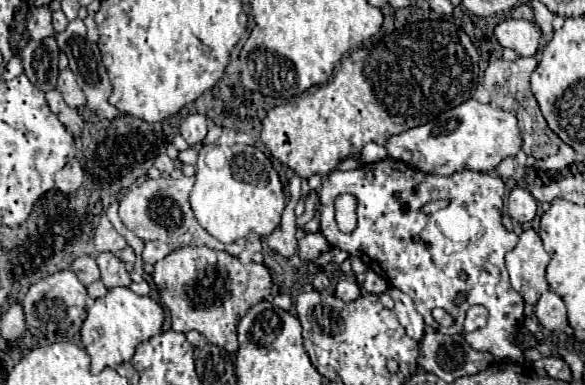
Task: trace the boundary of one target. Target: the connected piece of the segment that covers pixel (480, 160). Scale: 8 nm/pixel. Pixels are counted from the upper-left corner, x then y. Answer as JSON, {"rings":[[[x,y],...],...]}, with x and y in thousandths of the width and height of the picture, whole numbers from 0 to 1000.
{"rings":[[[809,255],[723,327],[668,353],[658,374],[662,400],[668,410],[689,416],[713,442],[750,457],[768,457],[795,436],[815,447],[843,447],[856,426],[856,416],[880,405],[891,390],[891,379],[894,358],[880,296],[839,270],[822,270]]]}

